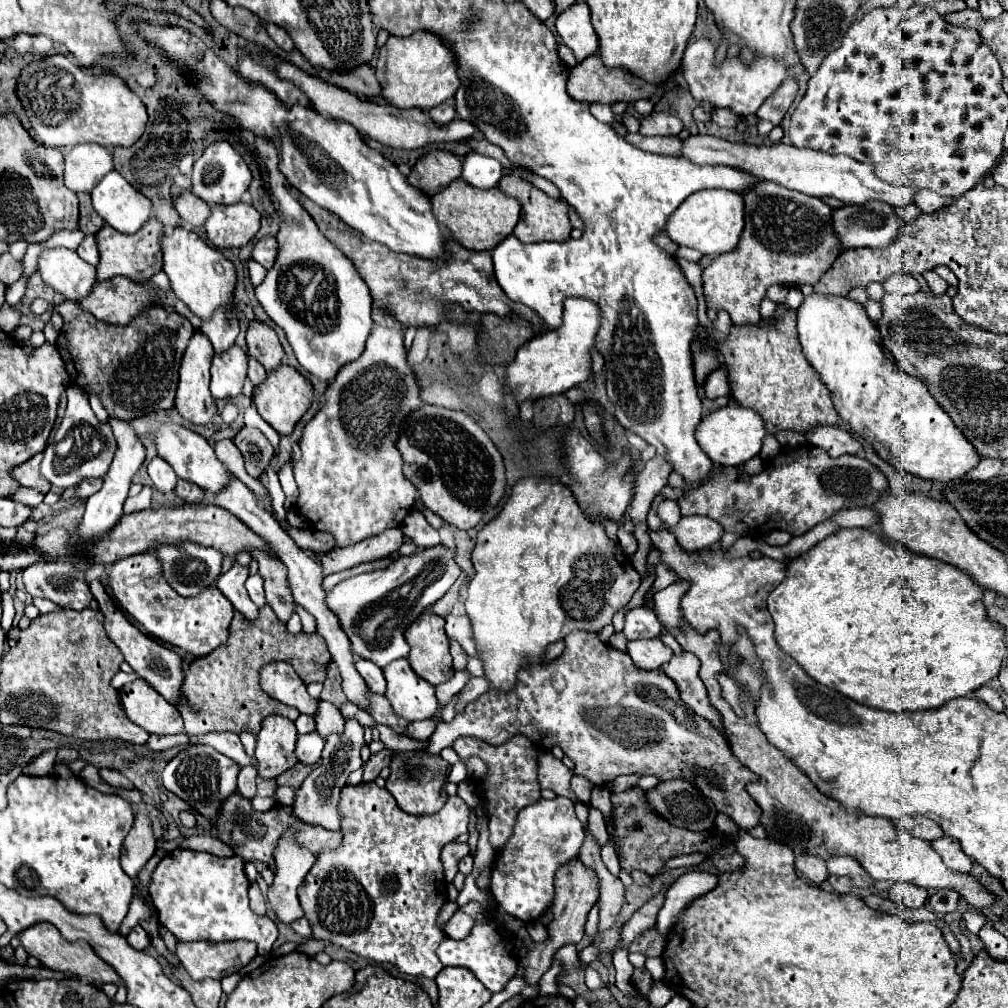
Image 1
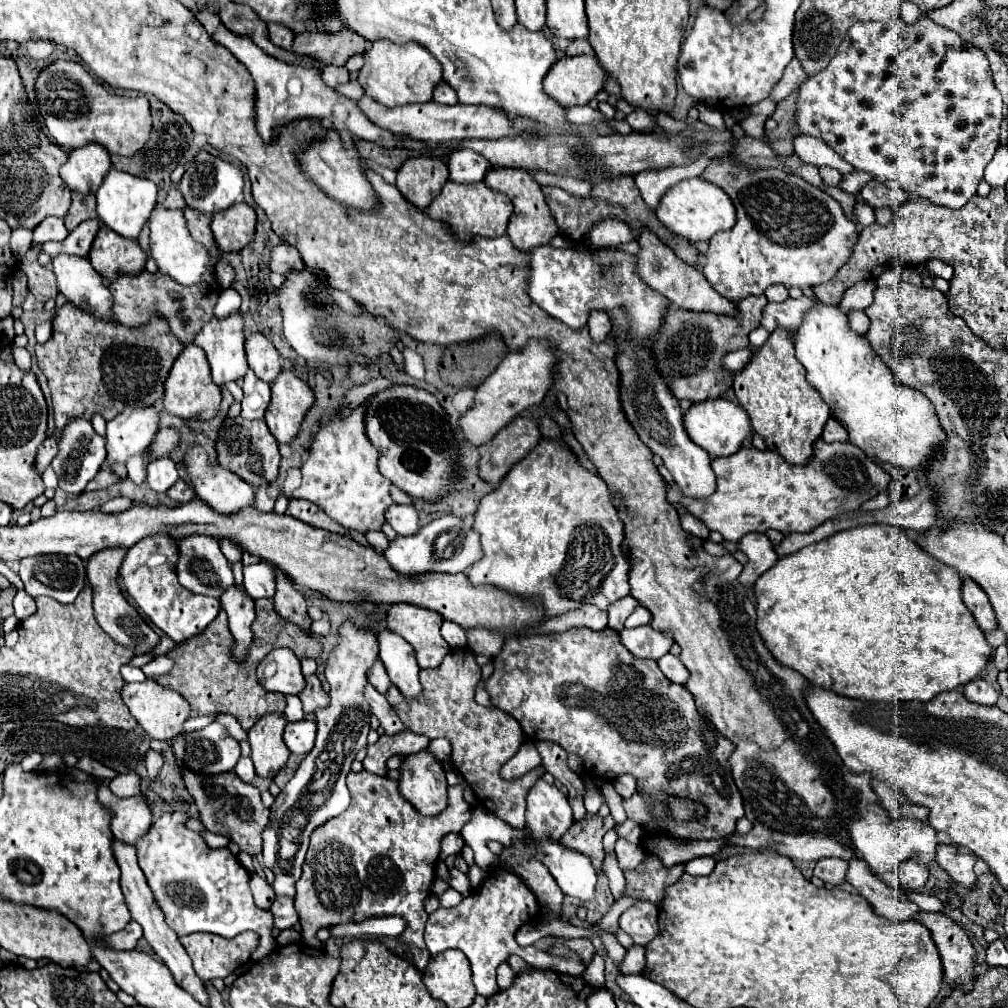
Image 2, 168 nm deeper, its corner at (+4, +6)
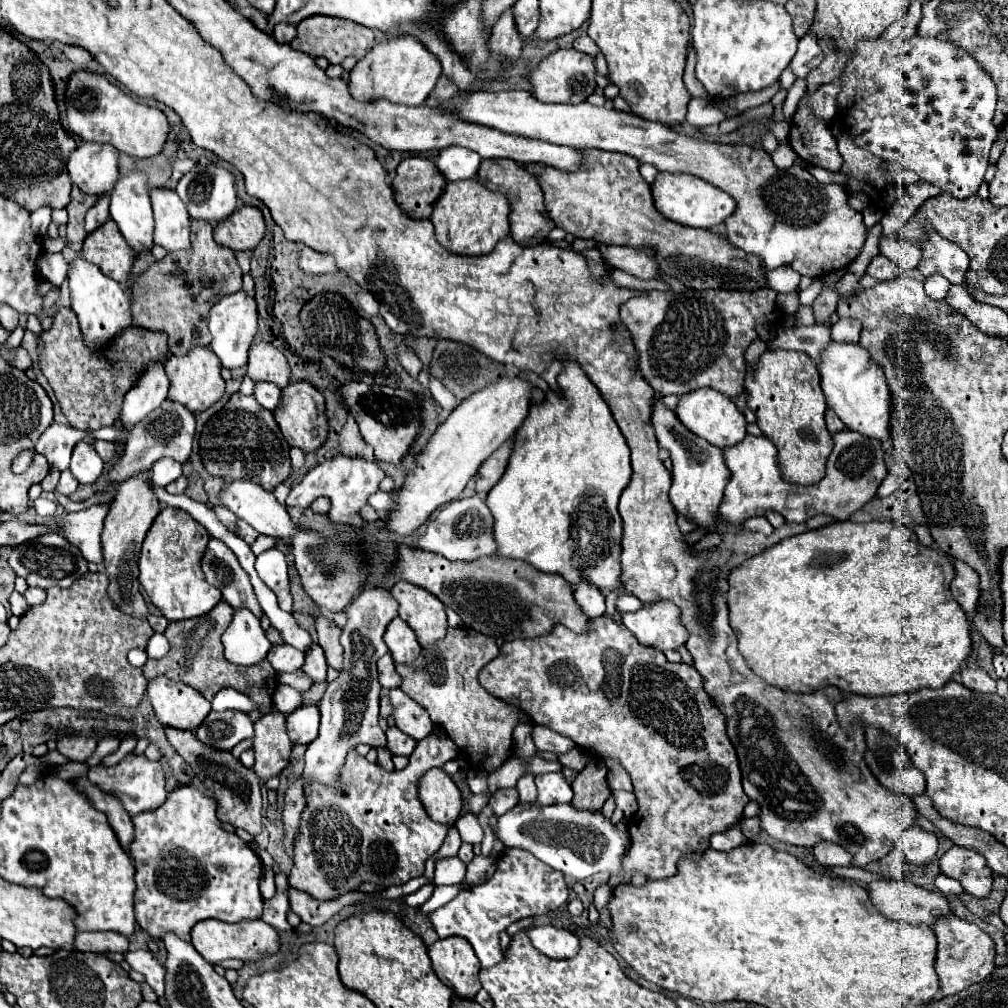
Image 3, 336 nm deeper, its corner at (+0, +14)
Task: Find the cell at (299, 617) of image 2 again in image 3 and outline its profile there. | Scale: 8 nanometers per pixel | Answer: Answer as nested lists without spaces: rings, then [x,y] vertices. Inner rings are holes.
[[[316,616],[316,632],[318,632],[318,644],[324,648],[326,660],[332,668],[342,668],[342,646],[340,646],[340,628],[328,620],[326,616]]]

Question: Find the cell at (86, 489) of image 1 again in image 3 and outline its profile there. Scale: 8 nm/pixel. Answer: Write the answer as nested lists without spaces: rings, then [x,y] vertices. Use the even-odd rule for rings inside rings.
[[[166,400],[158,410],[154,410],[154,414],[150,414],[150,418],[146,418],[146,422],[138,424],[136,430],[130,432],[128,438],[128,448],[124,450],[124,456],[108,470],[108,480],[110,482],[126,482],[132,476],[138,476],[142,470],[150,470],[152,464],[164,456],[170,456],[178,462],[186,462],[190,452],[192,452],[192,440],[194,440],[194,430],[196,430],[196,420],[194,414],[190,410],[186,410],[184,406],[178,406],[176,402]]]

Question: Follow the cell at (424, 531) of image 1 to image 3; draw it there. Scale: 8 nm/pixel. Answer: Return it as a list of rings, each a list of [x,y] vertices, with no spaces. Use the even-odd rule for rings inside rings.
[[[378,490],[378,494],[370,496],[370,506],[374,510],[378,510],[378,512],[388,512],[392,508],[392,496],[382,492],[382,490]]]

